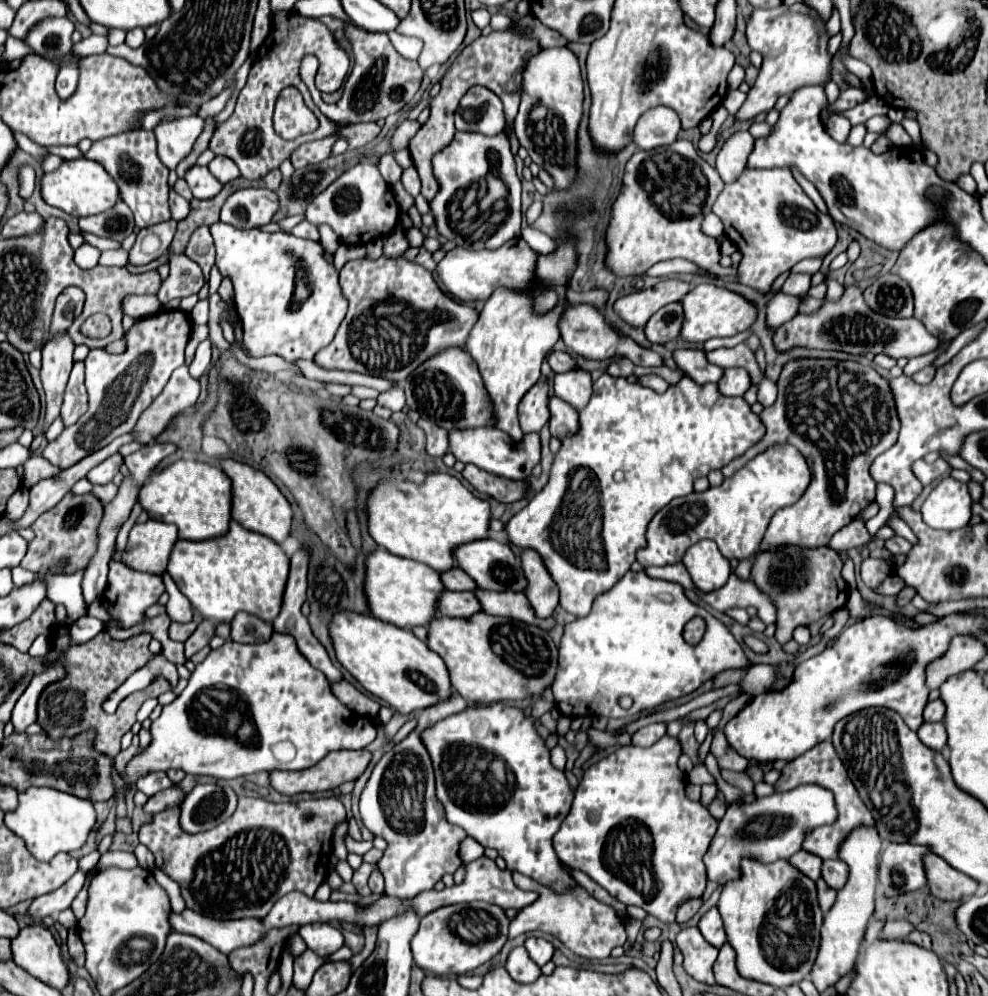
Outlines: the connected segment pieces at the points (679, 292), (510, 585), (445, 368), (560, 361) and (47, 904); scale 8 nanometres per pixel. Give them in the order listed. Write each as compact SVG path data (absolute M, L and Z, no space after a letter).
M666 279L660 281L656 287L652 289L644 289L644 291L636 291L630 293L622 299L616 301L614 311L630 325L634 327L644 327L646 321L664 305L674 303L674 301L682 301L682 297L690 291L690 285L680 281L680 279Z
M478 539L462 547L456 547L454 561L456 561L456 567L462 569L466 575L470 575L480 589L490 589L490 591L524 591L526 589L526 577L522 573L518 557L510 549L510 545L498 543L496 539Z
M450 347L430 357L430 361L418 365L410 377L404 381L408 407L418 411L422 419L434 421L444 429L464 429L464 427L492 427L494 417L490 417L490 397L482 389L482 377L472 357L464 347Z
M550 351L550 353L546 355L546 361L550 363L550 367L552 367L554 373L564 373L564 371L576 367L574 359L572 359L566 351Z
M78 869L60 889L52 891L52 893L46 893L46 895L42 895L38 899L34 899L32 905L30 905L30 909L28 909L30 917L34 921L40 921L46 915L56 917L60 911L64 911L64 909L70 907L70 903L80 893L80 889L84 887L84 883L86 883L86 873Z

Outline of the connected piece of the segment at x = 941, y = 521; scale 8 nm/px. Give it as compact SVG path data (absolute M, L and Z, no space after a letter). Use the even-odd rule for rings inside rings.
M944 477L922 505L922 519L932 529L960 529L972 517L972 497L968 485L952 477Z

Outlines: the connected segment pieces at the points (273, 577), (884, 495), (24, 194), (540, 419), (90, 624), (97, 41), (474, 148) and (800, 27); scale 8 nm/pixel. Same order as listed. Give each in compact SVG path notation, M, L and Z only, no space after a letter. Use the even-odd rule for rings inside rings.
M230 521L230 529L222 537L210 541L178 541L168 559L168 575L204 619L230 623L238 611L252 613L272 623L282 607L290 561L270 537L254 533Z
M877 483L875 501L879 505L879 512L866 523L870 535L875 535L882 526L886 525L886 521L892 515L892 511L894 511L894 489L886 483Z
M22 165L18 169L18 185L20 185L20 197L30 199L34 187L36 187L36 171L32 165Z
M546 379L540 381L522 397L518 407L518 419L524 433L538 433L548 423L548 385Z
M86 615L78 619L70 627L71 644L82 644L104 629L104 623L99 619Z
M92 34L82 41L75 43L73 53L86 57L93 54L102 54L106 52L109 43L106 37Z
M458 131L452 143L434 155L432 165L440 191L430 203L430 209L442 237L468 249L498 249L506 241L520 237L520 179L504 133L488 137ZM472 207L478 207L478 211L472 211Z
M806 5L776 7L776 9L754 9L746 21L746 37L752 51L760 51L764 63L754 87L740 111L734 115L738 121L752 121L760 113L768 113L778 97L794 93L804 85L822 85L828 79L830 57L828 57L828 35L824 23L818 23L816 11Z

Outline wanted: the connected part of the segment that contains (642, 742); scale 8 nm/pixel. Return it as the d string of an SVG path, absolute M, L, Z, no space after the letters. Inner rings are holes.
M654 723L654 725L648 725L648 727L638 729L638 731L632 735L632 743L634 743L634 745L640 745L640 747L650 747L650 745L654 745L662 735L666 735L666 723Z

